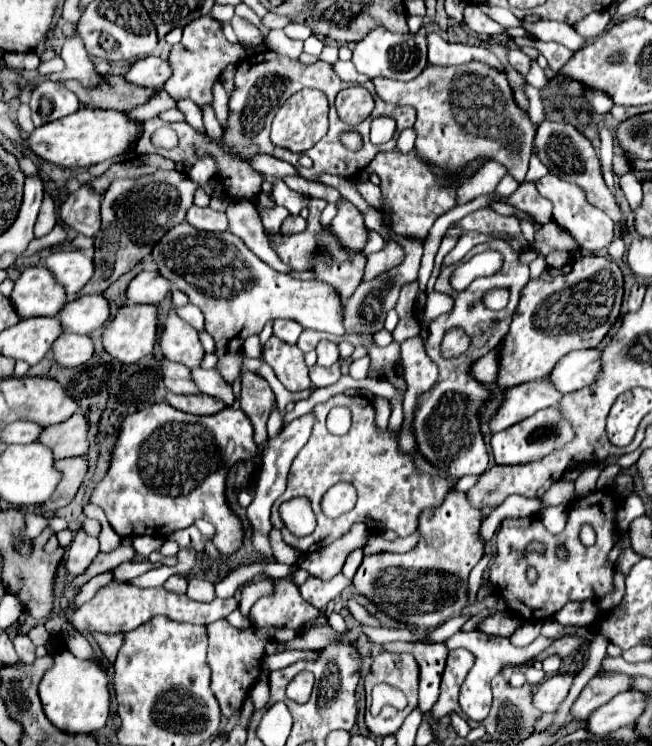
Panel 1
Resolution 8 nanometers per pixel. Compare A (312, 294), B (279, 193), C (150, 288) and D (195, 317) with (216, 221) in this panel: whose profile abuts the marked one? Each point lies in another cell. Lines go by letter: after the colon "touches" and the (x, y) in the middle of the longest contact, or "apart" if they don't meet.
A: touches (202, 229)
B: apart
C: apart
D: apart

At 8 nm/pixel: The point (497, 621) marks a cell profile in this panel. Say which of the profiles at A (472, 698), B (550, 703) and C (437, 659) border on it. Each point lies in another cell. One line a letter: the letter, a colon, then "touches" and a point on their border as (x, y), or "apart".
A: touches (491, 635)
B: apart
C: apart

